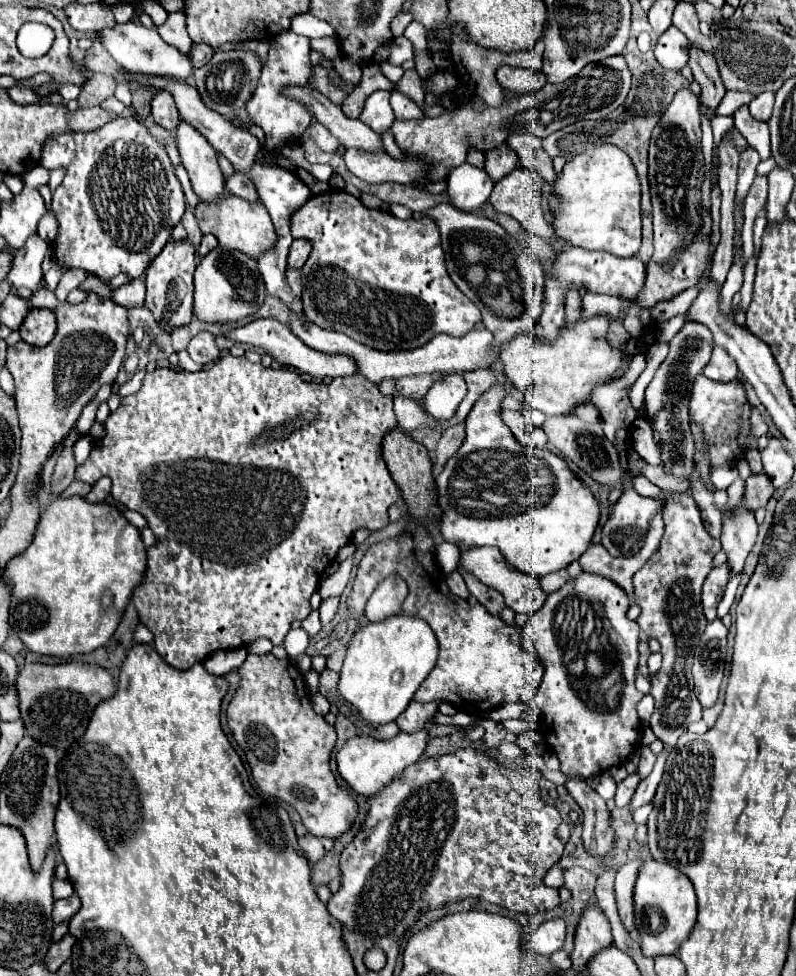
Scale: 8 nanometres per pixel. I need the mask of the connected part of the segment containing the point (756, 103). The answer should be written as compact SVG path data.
M763 92L759 96L755 96L749 104L749 112L753 118L757 120L763 120L767 122L769 116L771 116L771 110L773 110L773 100L775 100L775 94L773 92Z

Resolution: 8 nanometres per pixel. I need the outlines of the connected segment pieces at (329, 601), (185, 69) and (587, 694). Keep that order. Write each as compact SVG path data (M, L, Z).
M325 598L321 602L321 608L319 608L319 614L321 614L321 624L327 624L333 620L335 612L337 612L337 606L339 606L339 598Z
M125 22L95 32L95 38L123 66L125 72L143 74L143 76L173 76L173 78L189 78L193 74L193 66L189 58L183 56L177 48L165 44L157 34L157 28L145 28L143 24Z
M581 572L577 578L571 578L567 584L563 584L557 592L549 594L545 604L529 618L529 622L523 628L523 636L529 636L533 640L533 646L545 666L545 676L541 682L541 688L535 696L535 704L537 708L543 712L543 736L549 742L549 746L553 748L553 752L557 755L561 763L561 771L566 776L577 775L582 780L588 777L599 774L599 771L609 770L611 766L617 766L623 762L623 754L633 754L637 740L641 736L641 720L637 716L637 702L643 698L643 694L635 688L635 674L637 674L637 660L639 660L639 638L641 638L641 630L637 626L637 622L631 622L627 618L627 610L629 610L629 596L623 594L623 590L619 590L619 586L615 586L615 582L611 582L609 578L599 578L595 574L587 574Z

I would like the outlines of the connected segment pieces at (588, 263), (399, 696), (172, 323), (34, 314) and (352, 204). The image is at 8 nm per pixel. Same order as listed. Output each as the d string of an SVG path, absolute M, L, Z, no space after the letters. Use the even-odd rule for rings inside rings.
M543 240L553 252L555 258L551 260L551 268L545 270L545 300L543 300L543 314L537 320L537 326L533 326L531 334L535 334L541 340L555 340L559 338L563 326L565 326L565 298L569 290L577 290L579 294L609 294L615 298L635 300L645 284L647 268L645 264L633 256L633 258L615 258L607 252L589 252L585 248L577 248L573 244L565 244L561 248L555 248L549 240Z
M399 614L385 622L367 622L367 626L357 630L349 642L337 692L371 726L393 722L407 708L421 682L435 668L439 656L437 652L437 638L429 624L421 618Z
M171 240L161 250L159 258L151 262L151 266L145 272L147 282L147 300L145 306L153 312L157 324L165 330L173 330L177 326L185 326L191 320L193 314L193 272L195 272L197 260L195 260L195 248L187 240Z
M33 308L19 326L21 340L31 346L47 346L55 336L55 314L51 310Z
M329 190L313 194L291 214L291 236L293 240L307 238L313 244L305 266L301 268L301 282L305 282L301 298L303 314L321 328L343 332L381 352L395 352L415 350L437 334L459 338L471 332L475 322L481 320L479 308L451 282L445 268L439 230L427 216L421 220L399 220L387 210L367 208L357 196L351 196L345 190Z

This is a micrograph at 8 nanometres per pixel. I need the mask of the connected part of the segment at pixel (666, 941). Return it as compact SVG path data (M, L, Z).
M649 858L639 868L633 900L635 900L635 926L641 934L643 954L649 958L675 954L679 950L679 944L687 938L697 920L697 898L691 880L673 866Z

